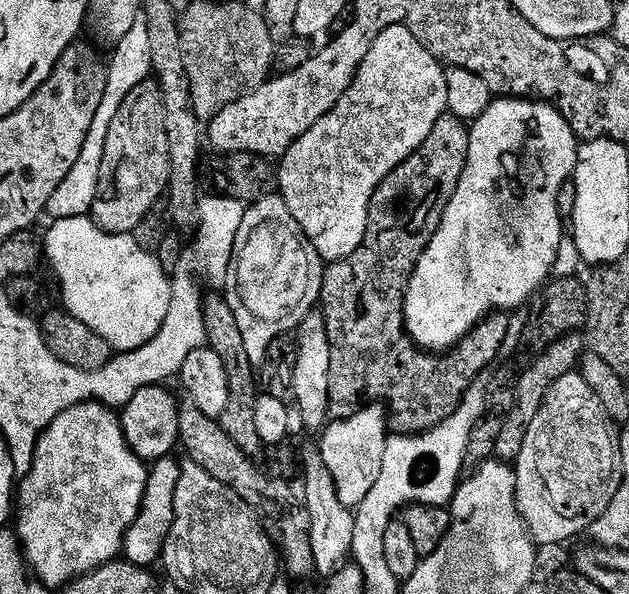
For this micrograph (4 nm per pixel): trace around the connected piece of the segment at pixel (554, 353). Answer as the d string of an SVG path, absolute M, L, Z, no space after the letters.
M570 334L564 339L548 345L542 352L545 353L525 373L521 372L517 377L517 397L510 412L505 414L499 442L495 442L496 459L502 462L515 462L519 458L519 454L523 450L523 442L527 439L527 430L531 430L531 422L535 422L535 414L539 414L551 386L555 386L555 382L559 382L559 378L574 372L582 363L583 340L580 335Z

